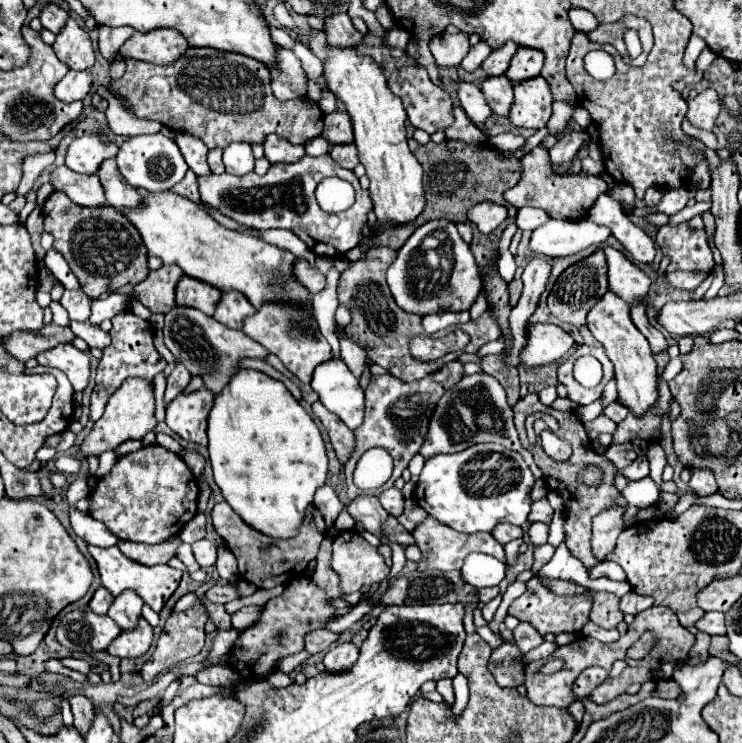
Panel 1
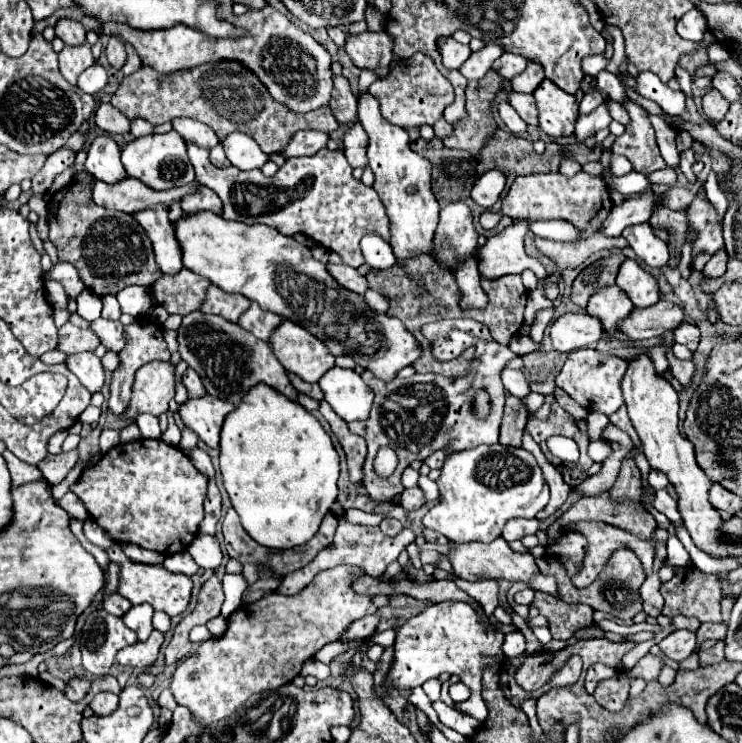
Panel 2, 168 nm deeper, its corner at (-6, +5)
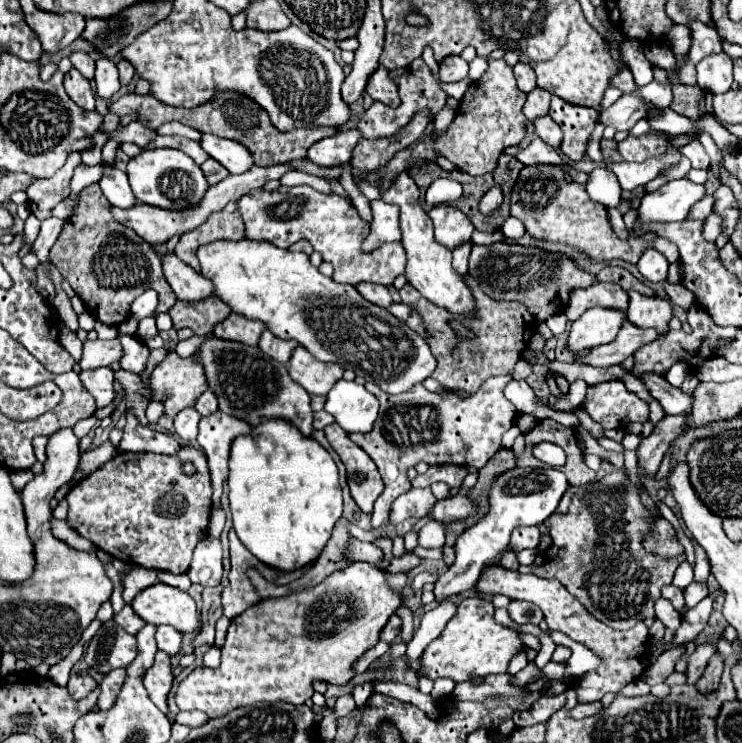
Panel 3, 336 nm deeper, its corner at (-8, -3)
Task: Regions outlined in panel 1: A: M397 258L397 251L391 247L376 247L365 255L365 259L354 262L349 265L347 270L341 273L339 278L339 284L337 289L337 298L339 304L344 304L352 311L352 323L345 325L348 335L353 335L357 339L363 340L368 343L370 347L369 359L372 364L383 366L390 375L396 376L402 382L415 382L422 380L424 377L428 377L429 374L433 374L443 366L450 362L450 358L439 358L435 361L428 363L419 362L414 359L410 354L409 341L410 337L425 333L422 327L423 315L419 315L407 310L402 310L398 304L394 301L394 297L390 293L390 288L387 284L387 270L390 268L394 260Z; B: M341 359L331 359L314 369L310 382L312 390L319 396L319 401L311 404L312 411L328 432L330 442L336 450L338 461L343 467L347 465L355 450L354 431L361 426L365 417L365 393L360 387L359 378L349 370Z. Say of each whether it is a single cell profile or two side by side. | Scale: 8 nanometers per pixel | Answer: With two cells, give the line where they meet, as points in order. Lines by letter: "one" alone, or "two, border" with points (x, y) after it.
A: one
B: two, border (319, 400), (335, 415), (352, 431)

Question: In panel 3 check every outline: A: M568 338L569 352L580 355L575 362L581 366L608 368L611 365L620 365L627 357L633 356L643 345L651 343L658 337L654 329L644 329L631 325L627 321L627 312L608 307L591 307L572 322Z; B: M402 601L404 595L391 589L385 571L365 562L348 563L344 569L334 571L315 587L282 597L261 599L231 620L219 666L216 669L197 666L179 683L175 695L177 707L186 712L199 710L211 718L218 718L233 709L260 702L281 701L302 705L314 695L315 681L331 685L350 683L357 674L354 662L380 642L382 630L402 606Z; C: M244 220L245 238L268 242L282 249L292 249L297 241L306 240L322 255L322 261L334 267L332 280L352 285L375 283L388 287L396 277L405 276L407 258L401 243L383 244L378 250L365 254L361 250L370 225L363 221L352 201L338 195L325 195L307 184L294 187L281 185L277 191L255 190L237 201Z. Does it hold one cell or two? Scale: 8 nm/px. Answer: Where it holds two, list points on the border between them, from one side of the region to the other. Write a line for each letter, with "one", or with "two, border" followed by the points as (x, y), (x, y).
A: two, border (626, 320), (621, 324), (621, 327), (611, 340), (596, 345), (580, 355)
B: one
C: one

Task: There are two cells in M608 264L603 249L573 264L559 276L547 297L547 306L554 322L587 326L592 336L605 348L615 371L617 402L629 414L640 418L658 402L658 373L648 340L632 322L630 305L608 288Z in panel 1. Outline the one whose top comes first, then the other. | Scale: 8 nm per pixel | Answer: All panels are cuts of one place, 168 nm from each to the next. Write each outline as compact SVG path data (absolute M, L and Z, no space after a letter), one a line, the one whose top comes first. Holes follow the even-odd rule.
M602 248L567 268L559 276L547 297L547 306L550 309L552 320L558 324L568 322L569 325L576 327L585 326L586 317L592 306L609 291L607 270L607 259Z
M607 291L588 312L586 324L592 336L605 348L615 371L617 402L628 409L629 414L640 418L658 402L658 373L648 340L632 322L630 305L612 291Z

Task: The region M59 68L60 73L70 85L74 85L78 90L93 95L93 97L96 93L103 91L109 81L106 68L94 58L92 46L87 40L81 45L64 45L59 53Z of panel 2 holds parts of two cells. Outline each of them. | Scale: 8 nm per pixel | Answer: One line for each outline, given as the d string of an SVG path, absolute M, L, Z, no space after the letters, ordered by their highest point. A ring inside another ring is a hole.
M85 40L81 45L64 45L59 53L60 73L70 85L77 85L77 77L88 67L94 65L96 59L92 54L91 44Z
M96 60L94 65L85 69L85 71L77 77L77 85L75 85L75 88L94 97L96 93L103 91L108 81L109 76L106 68Z

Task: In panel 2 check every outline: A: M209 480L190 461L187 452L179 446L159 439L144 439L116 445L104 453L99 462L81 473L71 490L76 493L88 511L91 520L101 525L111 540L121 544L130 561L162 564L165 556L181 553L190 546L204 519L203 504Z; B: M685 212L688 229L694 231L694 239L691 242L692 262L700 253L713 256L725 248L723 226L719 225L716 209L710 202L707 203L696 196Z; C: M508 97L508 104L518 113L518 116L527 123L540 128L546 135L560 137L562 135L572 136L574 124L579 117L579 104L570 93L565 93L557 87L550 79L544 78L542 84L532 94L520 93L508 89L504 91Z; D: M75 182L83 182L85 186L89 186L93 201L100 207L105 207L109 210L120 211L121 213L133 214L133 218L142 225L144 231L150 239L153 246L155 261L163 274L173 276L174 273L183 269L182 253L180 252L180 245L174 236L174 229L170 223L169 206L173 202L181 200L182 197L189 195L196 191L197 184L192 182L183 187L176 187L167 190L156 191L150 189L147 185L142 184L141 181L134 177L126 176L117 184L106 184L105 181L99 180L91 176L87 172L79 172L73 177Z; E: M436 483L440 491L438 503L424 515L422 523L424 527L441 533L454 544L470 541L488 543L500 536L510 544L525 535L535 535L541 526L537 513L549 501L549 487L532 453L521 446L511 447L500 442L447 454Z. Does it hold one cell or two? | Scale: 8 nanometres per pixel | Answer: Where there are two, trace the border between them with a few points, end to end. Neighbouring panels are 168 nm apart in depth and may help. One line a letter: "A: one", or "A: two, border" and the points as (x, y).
A: two, border (120, 543), (134, 542), (139, 546), (156, 550), (165, 555)
B: one
C: two, border (532, 94), (536, 108), (537, 126)
D: two, border (168, 206), (164, 203), (158, 203), (155, 206), (138, 210), (133, 214)
E: two, border (536, 518), (514, 517), (509, 519), (503, 525), (501, 535)

